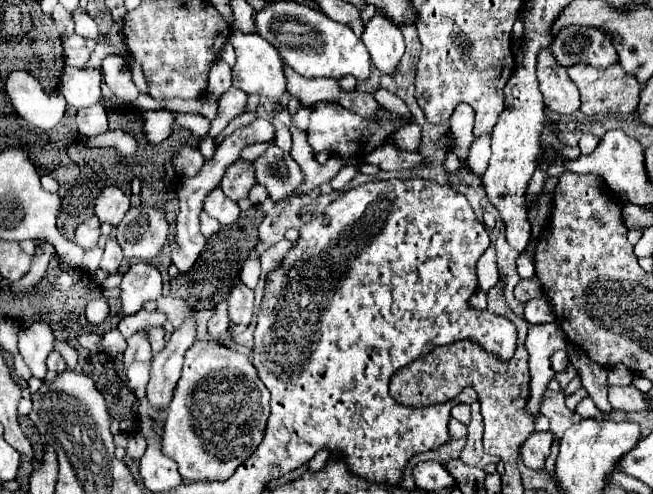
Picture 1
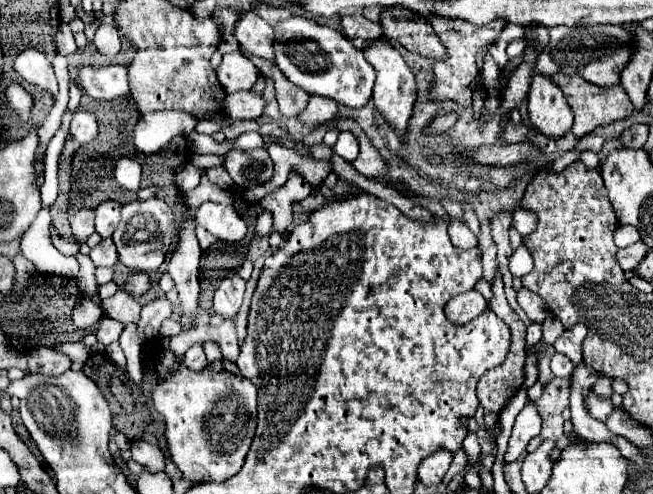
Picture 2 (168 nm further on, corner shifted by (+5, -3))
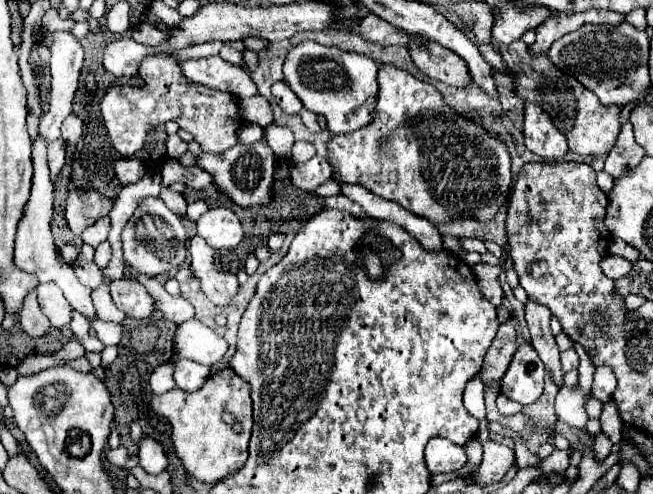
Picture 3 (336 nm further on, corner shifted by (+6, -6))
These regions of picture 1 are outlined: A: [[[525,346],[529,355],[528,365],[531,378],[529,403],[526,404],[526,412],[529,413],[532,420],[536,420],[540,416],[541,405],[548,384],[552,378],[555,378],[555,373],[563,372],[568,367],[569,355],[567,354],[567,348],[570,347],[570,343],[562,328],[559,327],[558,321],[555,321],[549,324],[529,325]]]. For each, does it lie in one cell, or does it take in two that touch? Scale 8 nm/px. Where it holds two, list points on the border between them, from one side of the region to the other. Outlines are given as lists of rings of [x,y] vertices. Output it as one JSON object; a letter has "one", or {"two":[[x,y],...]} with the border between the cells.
{"A":{"two":[[566,349],[558,349],[549,358],[550,367],[554,373]]}}

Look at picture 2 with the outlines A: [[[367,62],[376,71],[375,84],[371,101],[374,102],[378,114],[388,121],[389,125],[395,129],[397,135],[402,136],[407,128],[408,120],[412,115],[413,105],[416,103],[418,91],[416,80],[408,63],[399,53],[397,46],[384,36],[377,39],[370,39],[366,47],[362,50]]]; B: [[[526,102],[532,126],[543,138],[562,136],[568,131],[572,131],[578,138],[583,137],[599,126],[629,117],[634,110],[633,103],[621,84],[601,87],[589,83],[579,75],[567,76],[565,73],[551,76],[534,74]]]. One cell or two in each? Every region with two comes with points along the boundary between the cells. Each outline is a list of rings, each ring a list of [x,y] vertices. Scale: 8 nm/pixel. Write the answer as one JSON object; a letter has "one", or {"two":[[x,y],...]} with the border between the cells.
{"A":"one","B":{"two":[[550,76],[564,93],[570,106],[573,114],[572,130]]}}

